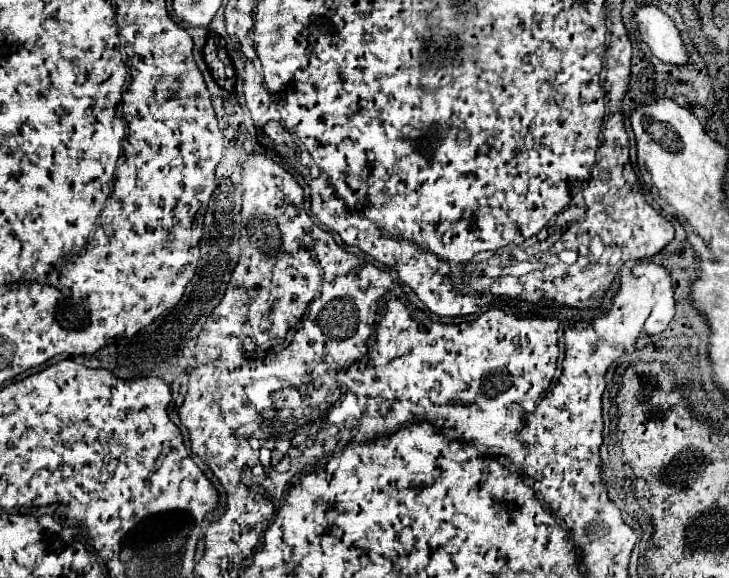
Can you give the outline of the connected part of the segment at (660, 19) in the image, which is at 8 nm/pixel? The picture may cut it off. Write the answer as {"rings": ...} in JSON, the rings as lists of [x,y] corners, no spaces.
{"rings":[[[643,5],[635,13],[635,21],[639,25],[641,39],[649,45],[651,53],[667,63],[683,67],[689,63],[689,53],[685,49],[685,41],[679,35],[679,29],[671,21],[669,15],[665,15],[655,5]]]}

